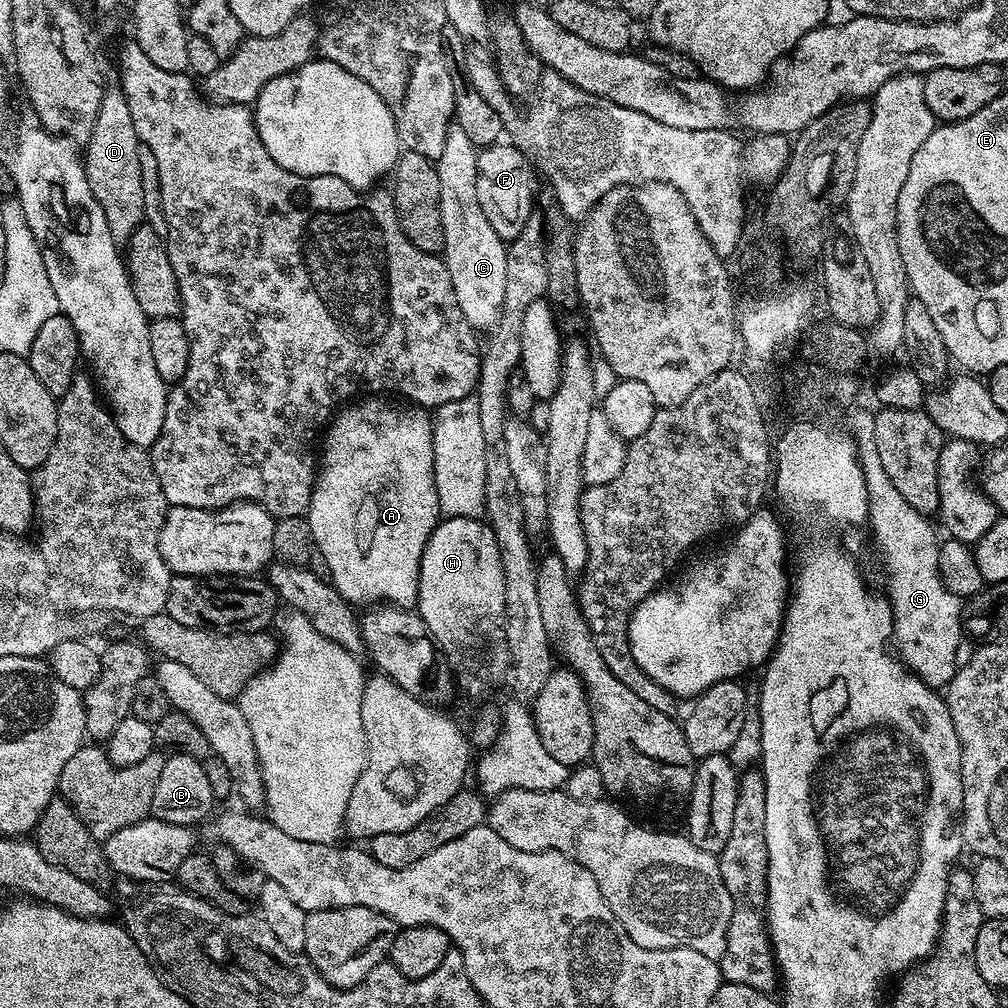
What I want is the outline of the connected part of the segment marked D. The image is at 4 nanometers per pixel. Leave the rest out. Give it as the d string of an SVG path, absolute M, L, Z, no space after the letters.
M118 86L105 87L94 130L82 152L82 163L90 190L106 214L106 226L110 226L110 234L118 242L128 241L136 227L145 223L142 169L138 162L140 144L123 90Z

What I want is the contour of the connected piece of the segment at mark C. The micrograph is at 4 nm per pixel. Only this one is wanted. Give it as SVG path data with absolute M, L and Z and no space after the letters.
M452 123L446 134L446 146L434 163L441 195L442 230L445 231L442 259L450 274L458 306L462 306L464 320L477 333L483 334L499 322L505 297L507 247L506 242L494 234L490 218L482 214L482 206L478 206L477 151L462 126Z

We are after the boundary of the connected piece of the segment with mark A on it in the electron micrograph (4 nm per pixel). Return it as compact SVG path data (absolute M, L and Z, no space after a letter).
M360 398L355 402L348 402L343 405L333 415L330 423L327 425L326 431L323 433L322 441L324 440L324 452L322 448L322 455L318 460L318 471L316 474L316 483L312 485L312 497L310 498L310 506L306 513L306 519L310 522L310 530L312 531L312 537L316 543L316 551L322 554L322 558L326 558L326 566L330 566L330 574L332 575L331 583L342 594L342 598L347 600L349 604L353 606L375 606L381 602L387 602L389 604L396 605L397 608L412 608L416 603L416 595L418 594L418 574L420 573L420 563L422 562L422 550L426 546L426 542L430 538L430 534L436 525L440 523L442 519L442 513L438 506L438 490L434 486L434 438L432 437L432 425L434 423L433 417L429 415L425 409L419 406L404 406L408 408L395 408L392 404L387 404L387 399L384 398Z

